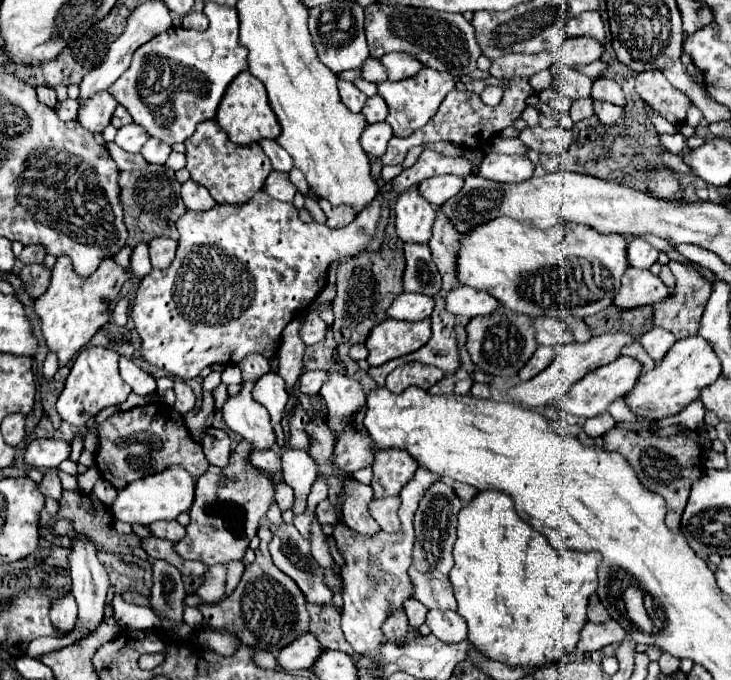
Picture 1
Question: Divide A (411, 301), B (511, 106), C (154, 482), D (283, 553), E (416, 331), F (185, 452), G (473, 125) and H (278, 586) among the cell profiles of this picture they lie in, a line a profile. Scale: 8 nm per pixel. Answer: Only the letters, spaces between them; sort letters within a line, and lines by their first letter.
A
B G
C
D
E
F
H

